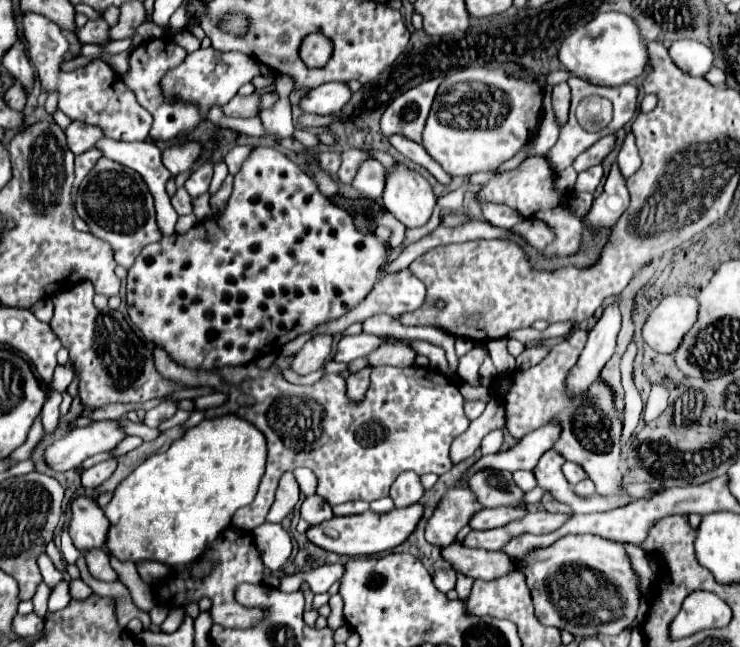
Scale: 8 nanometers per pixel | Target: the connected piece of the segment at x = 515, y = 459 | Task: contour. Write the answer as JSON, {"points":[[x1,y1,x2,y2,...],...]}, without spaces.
{"points":[[546,424,544,428,538,428,534,432,530,432,528,436,524,436,516,446,512,446,506,452,498,452,492,456,482,456,466,474,466,478,480,468,494,468,494,470,508,470,508,472,516,472,516,470,532,470,536,466,536,462,540,460,540,456,552,448,552,444,556,442,560,434,560,426,558,424]]}

